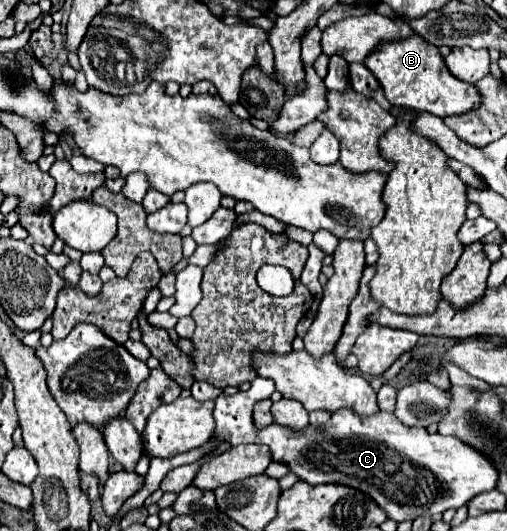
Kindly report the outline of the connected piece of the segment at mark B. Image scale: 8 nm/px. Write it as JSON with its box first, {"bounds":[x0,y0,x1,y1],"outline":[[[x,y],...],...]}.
{"bounds":[363,38,481,118],"outline":[[[401,38],[379,44],[363,62],[371,74],[381,84],[385,98],[391,102],[391,106],[399,108],[413,108],[413,110],[425,110],[429,114],[435,114],[439,118],[463,114],[479,106],[481,96],[477,94],[477,88],[473,84],[461,82],[459,78],[453,78],[449,74],[443,56],[439,54],[437,46],[429,46],[421,38]]]}

